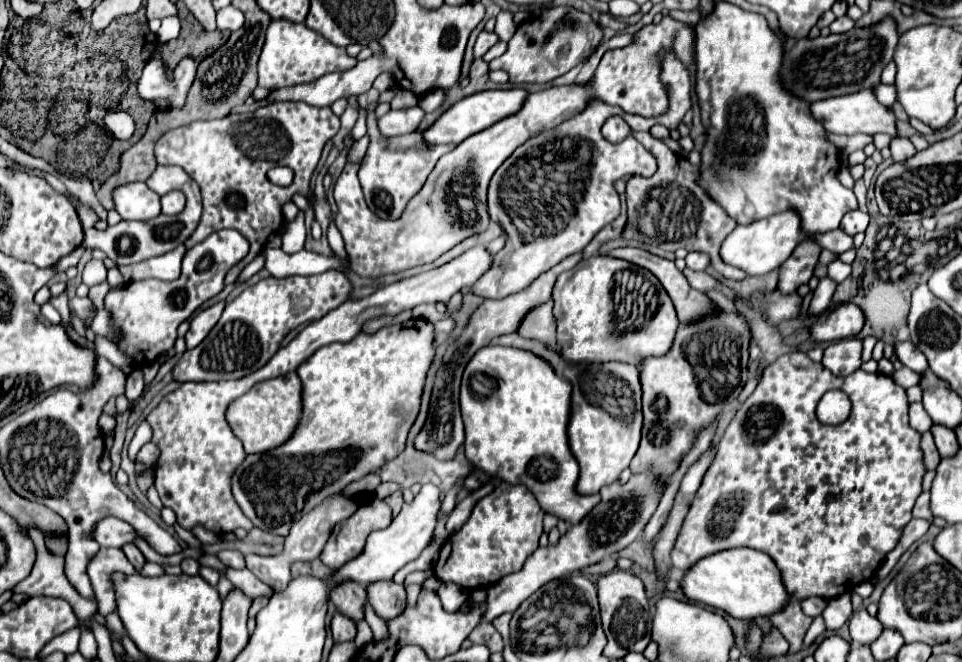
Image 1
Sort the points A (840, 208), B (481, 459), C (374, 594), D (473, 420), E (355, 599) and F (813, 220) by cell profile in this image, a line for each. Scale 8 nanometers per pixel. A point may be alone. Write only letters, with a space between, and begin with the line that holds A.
A F
B D
C
E

